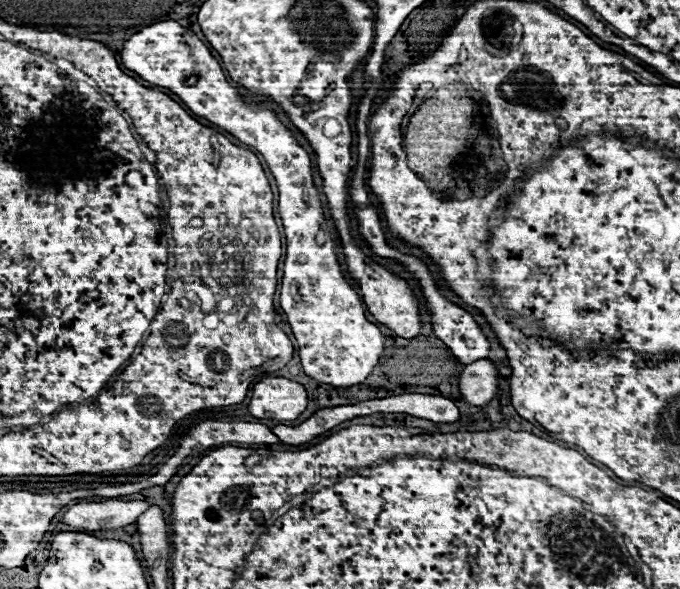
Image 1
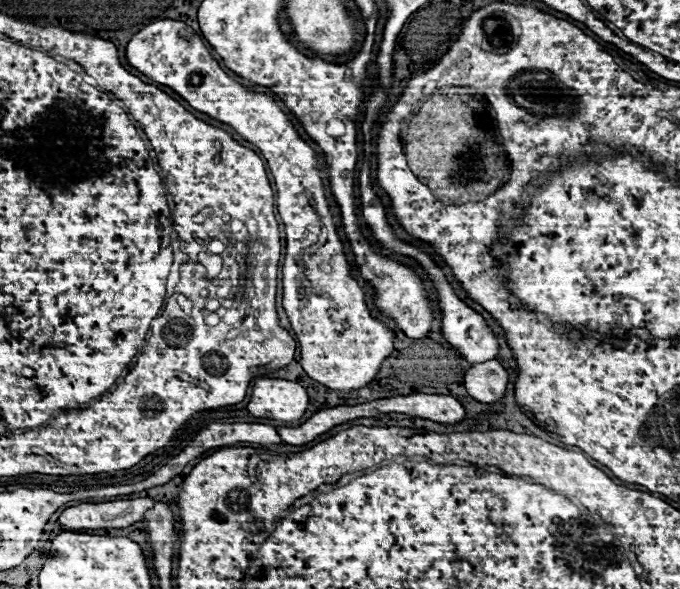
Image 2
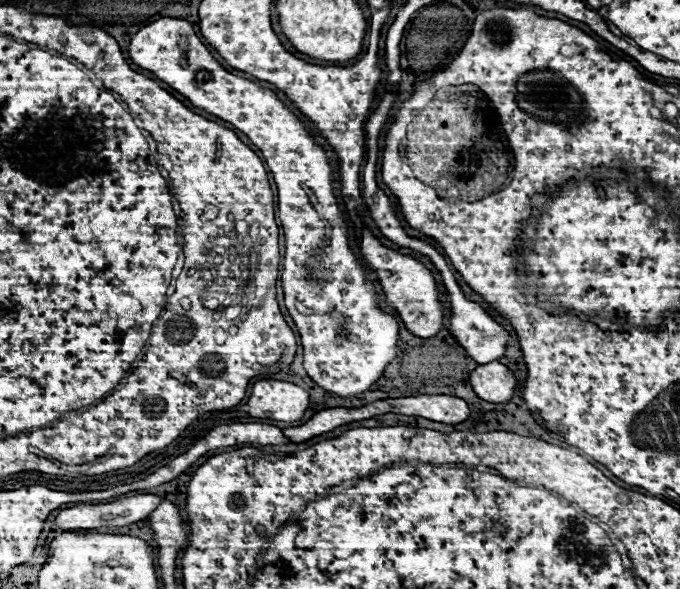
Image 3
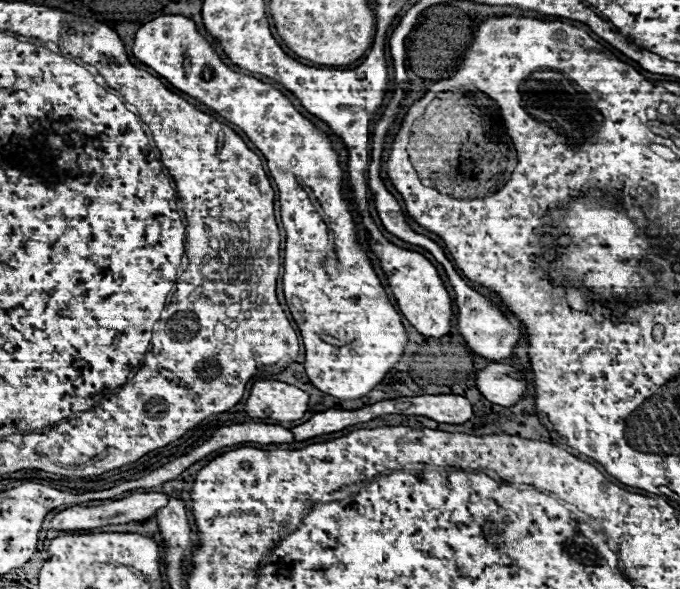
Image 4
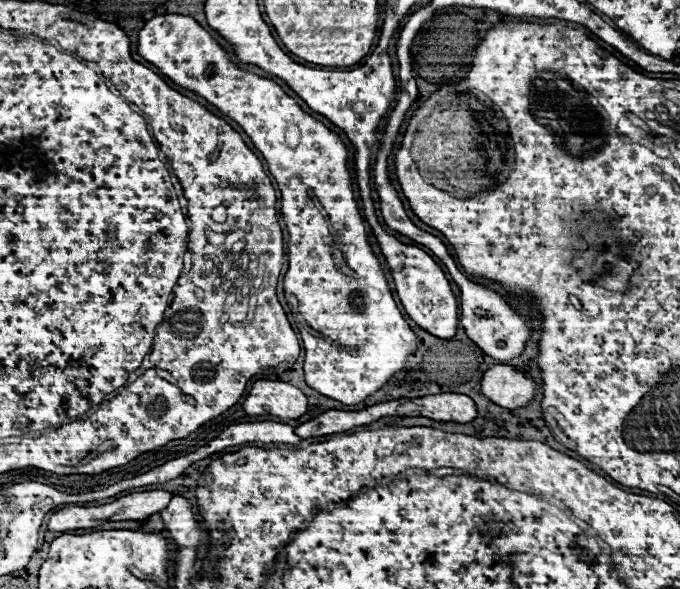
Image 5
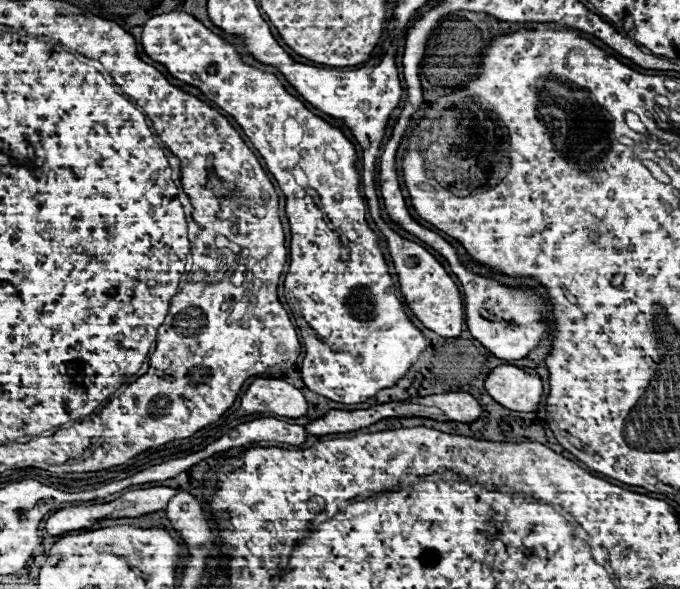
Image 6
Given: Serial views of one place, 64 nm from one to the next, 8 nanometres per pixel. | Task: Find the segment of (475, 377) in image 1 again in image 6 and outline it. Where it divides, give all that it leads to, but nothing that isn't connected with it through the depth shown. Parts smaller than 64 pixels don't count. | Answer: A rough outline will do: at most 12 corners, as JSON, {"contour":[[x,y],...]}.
{"contour":[[498,366],[486,392],[504,408],[536,412],[540,376]]}

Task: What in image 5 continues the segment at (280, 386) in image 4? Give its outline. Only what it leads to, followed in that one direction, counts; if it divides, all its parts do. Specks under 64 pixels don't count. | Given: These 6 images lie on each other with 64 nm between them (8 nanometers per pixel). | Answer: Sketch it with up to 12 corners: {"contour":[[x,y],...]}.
{"contour":[[256,380],[248,416],[300,418],[306,396],[282,380]]}

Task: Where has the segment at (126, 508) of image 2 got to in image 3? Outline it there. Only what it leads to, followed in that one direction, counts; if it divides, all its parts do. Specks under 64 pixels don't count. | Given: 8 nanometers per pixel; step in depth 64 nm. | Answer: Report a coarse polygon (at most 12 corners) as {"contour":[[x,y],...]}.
{"contour":[[136,494],[110,504],[78,504],[56,516],[60,530],[128,526],[164,498]]}

